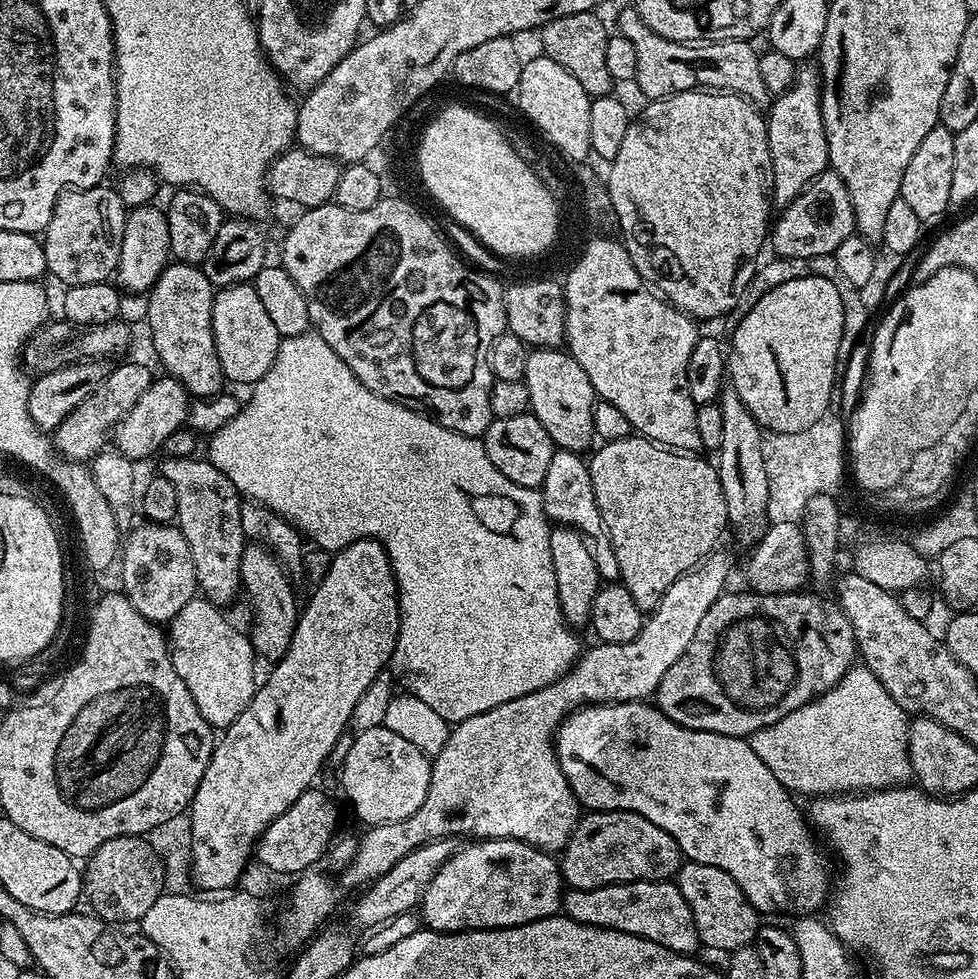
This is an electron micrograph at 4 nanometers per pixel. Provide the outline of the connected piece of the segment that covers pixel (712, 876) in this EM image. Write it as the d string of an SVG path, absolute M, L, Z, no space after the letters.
M688 860L681 863L680 869L676 871L674 883L682 898L686 898L690 914L694 914L694 926L705 949L717 948L723 954L730 954L739 948L749 947L755 941L756 931L762 927L761 913L757 912L746 894L742 894L738 882L734 882L726 870Z

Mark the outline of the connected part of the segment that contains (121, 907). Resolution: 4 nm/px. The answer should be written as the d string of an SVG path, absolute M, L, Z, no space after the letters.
M144 836L110 838L87 857L82 868L82 896L93 913L112 926L139 922L146 910L157 902L160 887L160 866L154 850Z

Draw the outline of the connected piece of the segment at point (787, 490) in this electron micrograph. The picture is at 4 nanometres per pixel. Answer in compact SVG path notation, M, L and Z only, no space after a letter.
M825 414L797 434L780 434L775 430L765 433L762 458L767 474L769 523L776 523L790 515L801 515L810 498L818 493L837 491L844 468L846 472L846 432L841 428L842 424L836 417Z

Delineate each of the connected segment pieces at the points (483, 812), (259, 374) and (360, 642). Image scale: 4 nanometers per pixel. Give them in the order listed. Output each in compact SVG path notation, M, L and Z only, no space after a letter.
M720 551L709 552L700 563L683 572L673 582L658 602L655 609L658 614L649 615L642 630L630 642L593 643L593 648L589 652L588 649L581 651L571 670L565 676L559 676L553 684L542 686L530 694L522 694L522 698L502 702L502 706L494 706L494 710L486 710L455 725L448 733L446 746L442 746L440 753L431 761L432 777L422 806L405 820L371 825L366 831L368 833L359 837L356 855L341 871L344 872L340 876L341 886L368 886L386 874L390 866L402 862L410 850L435 840L460 836L472 835L468 837L486 840L520 840L524 844L542 848L549 854L559 853L576 829L582 806L577 802L574 790L570 790L566 774L562 774L560 769L554 743L556 729L568 715L586 704L621 704L631 700L644 702L655 693L662 678L666 678L666 670L670 670L670 666L674 666L674 662L686 654L686 646L690 646L690 641L694 639L694 633L706 615L706 610L710 610L710 606L714 606L716 599L724 595L729 587L732 556Z
M251 283L235 284L229 288L219 289L212 298L212 333L214 334L214 346L218 350L218 362L224 371L225 381L251 386L259 382L270 370L274 358L280 349L281 337L278 329L274 327L274 321L266 315L266 309L262 307L262 301L258 298L255 287Z
M359 540L353 544L348 544L341 552L335 553L331 557L332 560L328 564L328 569L324 572L324 577L320 580L320 585L312 592L312 597L308 600L308 605L303 605L302 611L299 613L296 621L296 629L290 638L290 646L286 650L286 654L280 660L275 661L271 665L272 673L268 677L263 677L262 683L257 687L250 704L246 706L246 710L234 719L228 728L223 729L224 736L215 741L212 757L206 766L206 774L202 774L202 778L198 782L198 790L194 794L190 805L190 819L195 825L195 849L192 853L196 859L196 875L193 876L192 884L197 888L209 888L207 890L212 894L220 894L225 890L231 889L232 884L244 872L244 867L251 861L254 856L254 849L260 836L266 830L266 826L270 826L270 822L274 822L274 818L278 818L278 814L282 814L290 806L294 806L302 793L313 787L316 775L320 772L320 767L328 760L328 755L336 748L336 743L340 740L340 735L346 732L349 727L349 720L362 694L366 693L366 688L378 677L380 672L385 671L389 667L392 655L394 654L394 646L396 639L400 633L400 592L396 589L396 579L392 573L392 563L386 554L386 550L378 540Z

